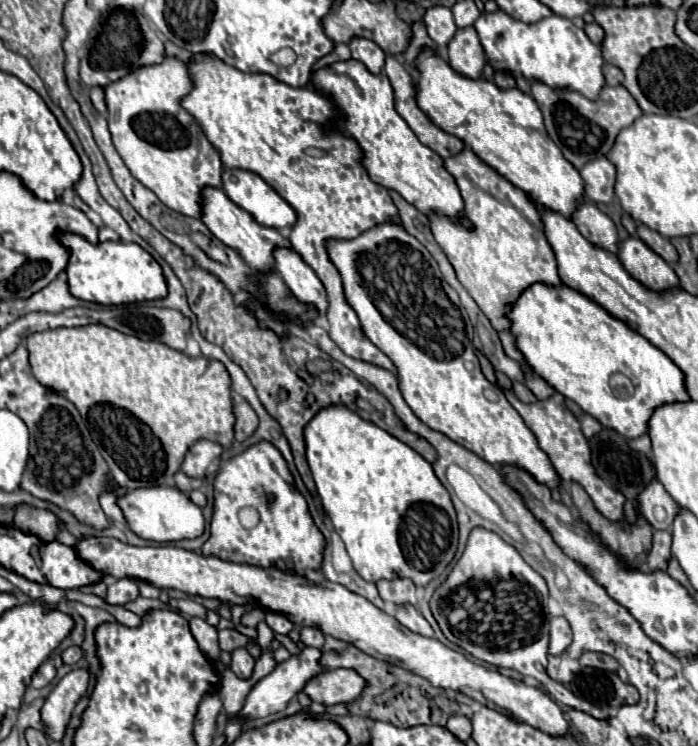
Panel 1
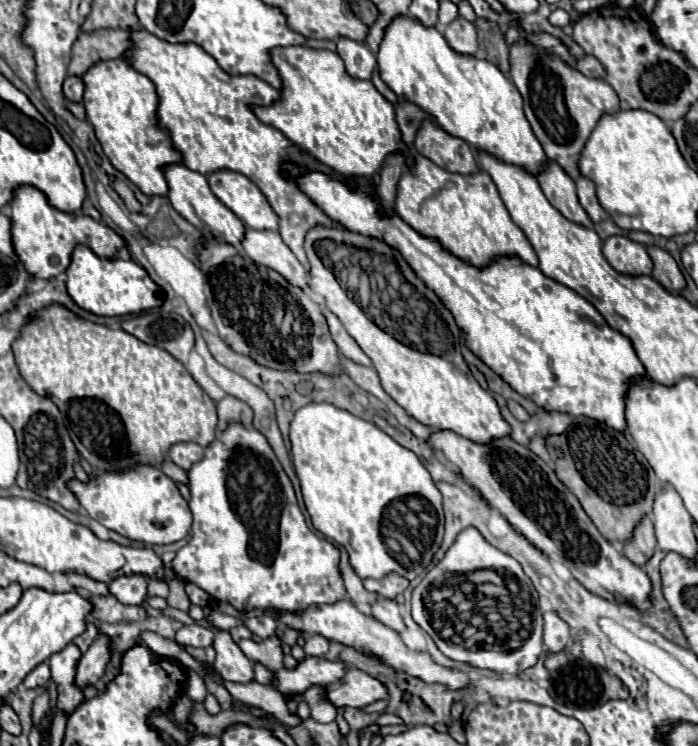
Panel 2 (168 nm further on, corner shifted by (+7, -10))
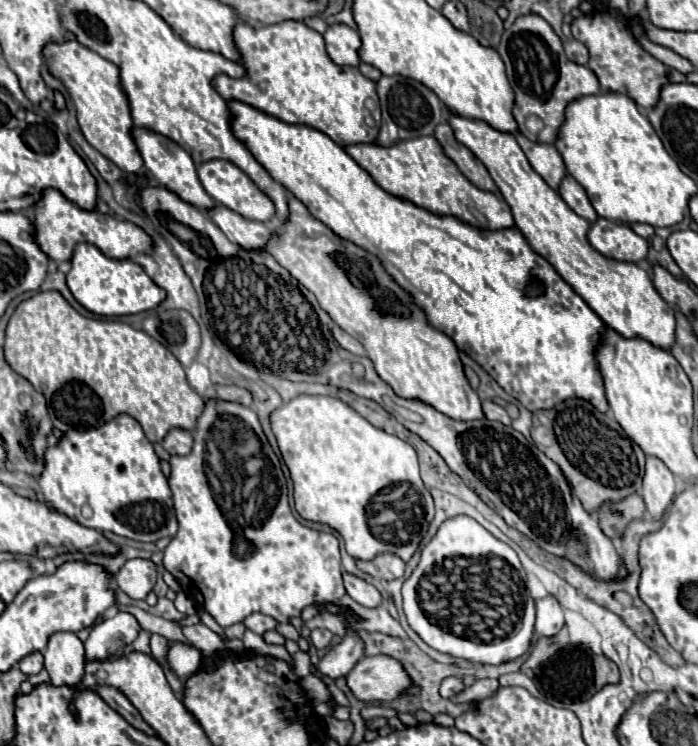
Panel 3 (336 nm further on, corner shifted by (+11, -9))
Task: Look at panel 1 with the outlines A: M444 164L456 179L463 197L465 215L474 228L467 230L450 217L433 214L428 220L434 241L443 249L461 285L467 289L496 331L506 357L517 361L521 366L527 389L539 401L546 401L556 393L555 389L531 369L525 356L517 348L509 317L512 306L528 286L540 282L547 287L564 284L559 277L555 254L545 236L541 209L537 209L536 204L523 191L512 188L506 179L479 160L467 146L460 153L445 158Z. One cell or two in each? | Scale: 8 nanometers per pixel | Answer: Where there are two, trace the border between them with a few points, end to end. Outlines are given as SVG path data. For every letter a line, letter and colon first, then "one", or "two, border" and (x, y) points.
A: one

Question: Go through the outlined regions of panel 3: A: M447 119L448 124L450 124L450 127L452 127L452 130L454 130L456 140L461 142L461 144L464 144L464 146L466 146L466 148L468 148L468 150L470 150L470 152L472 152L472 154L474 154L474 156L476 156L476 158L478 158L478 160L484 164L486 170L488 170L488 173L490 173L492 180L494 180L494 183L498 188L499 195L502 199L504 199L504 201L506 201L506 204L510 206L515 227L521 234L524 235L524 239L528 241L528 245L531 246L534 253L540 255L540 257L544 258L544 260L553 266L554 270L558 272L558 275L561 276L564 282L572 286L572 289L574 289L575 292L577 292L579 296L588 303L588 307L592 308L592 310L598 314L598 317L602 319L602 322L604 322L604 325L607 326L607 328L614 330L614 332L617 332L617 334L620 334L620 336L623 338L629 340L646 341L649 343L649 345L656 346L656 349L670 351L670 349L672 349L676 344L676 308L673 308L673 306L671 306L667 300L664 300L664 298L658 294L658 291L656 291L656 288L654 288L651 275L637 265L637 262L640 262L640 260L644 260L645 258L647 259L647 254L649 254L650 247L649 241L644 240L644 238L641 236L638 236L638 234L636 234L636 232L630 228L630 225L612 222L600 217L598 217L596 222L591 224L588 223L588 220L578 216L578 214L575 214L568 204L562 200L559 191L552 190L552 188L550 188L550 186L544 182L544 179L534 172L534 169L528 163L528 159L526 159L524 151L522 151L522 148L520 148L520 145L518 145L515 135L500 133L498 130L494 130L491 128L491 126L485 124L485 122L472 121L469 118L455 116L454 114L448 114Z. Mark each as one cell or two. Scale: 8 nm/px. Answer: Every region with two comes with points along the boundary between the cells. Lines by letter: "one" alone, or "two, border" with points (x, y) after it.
A: two, border (592, 224), (587, 231), (587, 240), (591, 245), (608, 258), (632, 261), (636, 264)

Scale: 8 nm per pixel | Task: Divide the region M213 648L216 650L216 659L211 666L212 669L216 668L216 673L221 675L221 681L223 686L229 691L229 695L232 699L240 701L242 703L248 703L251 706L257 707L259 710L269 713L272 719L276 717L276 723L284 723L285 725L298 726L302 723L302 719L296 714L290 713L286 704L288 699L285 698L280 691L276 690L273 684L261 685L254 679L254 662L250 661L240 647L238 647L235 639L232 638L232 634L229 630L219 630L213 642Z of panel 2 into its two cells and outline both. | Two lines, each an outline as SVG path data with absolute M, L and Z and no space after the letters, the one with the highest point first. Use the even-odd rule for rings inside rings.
M219 630L213 642L213 648L216 650L216 659L211 666L216 668L216 673L221 675L221 681L250 683L255 681L254 662L250 661L229 630Z
M255 681L250 683L222 682L223 686L229 691L232 699L242 703L248 703L257 707L259 710L269 713L272 719L276 717L276 723L298 726L302 719L296 714L290 713L286 704L288 699L280 691L276 690L273 684L261 685Z

